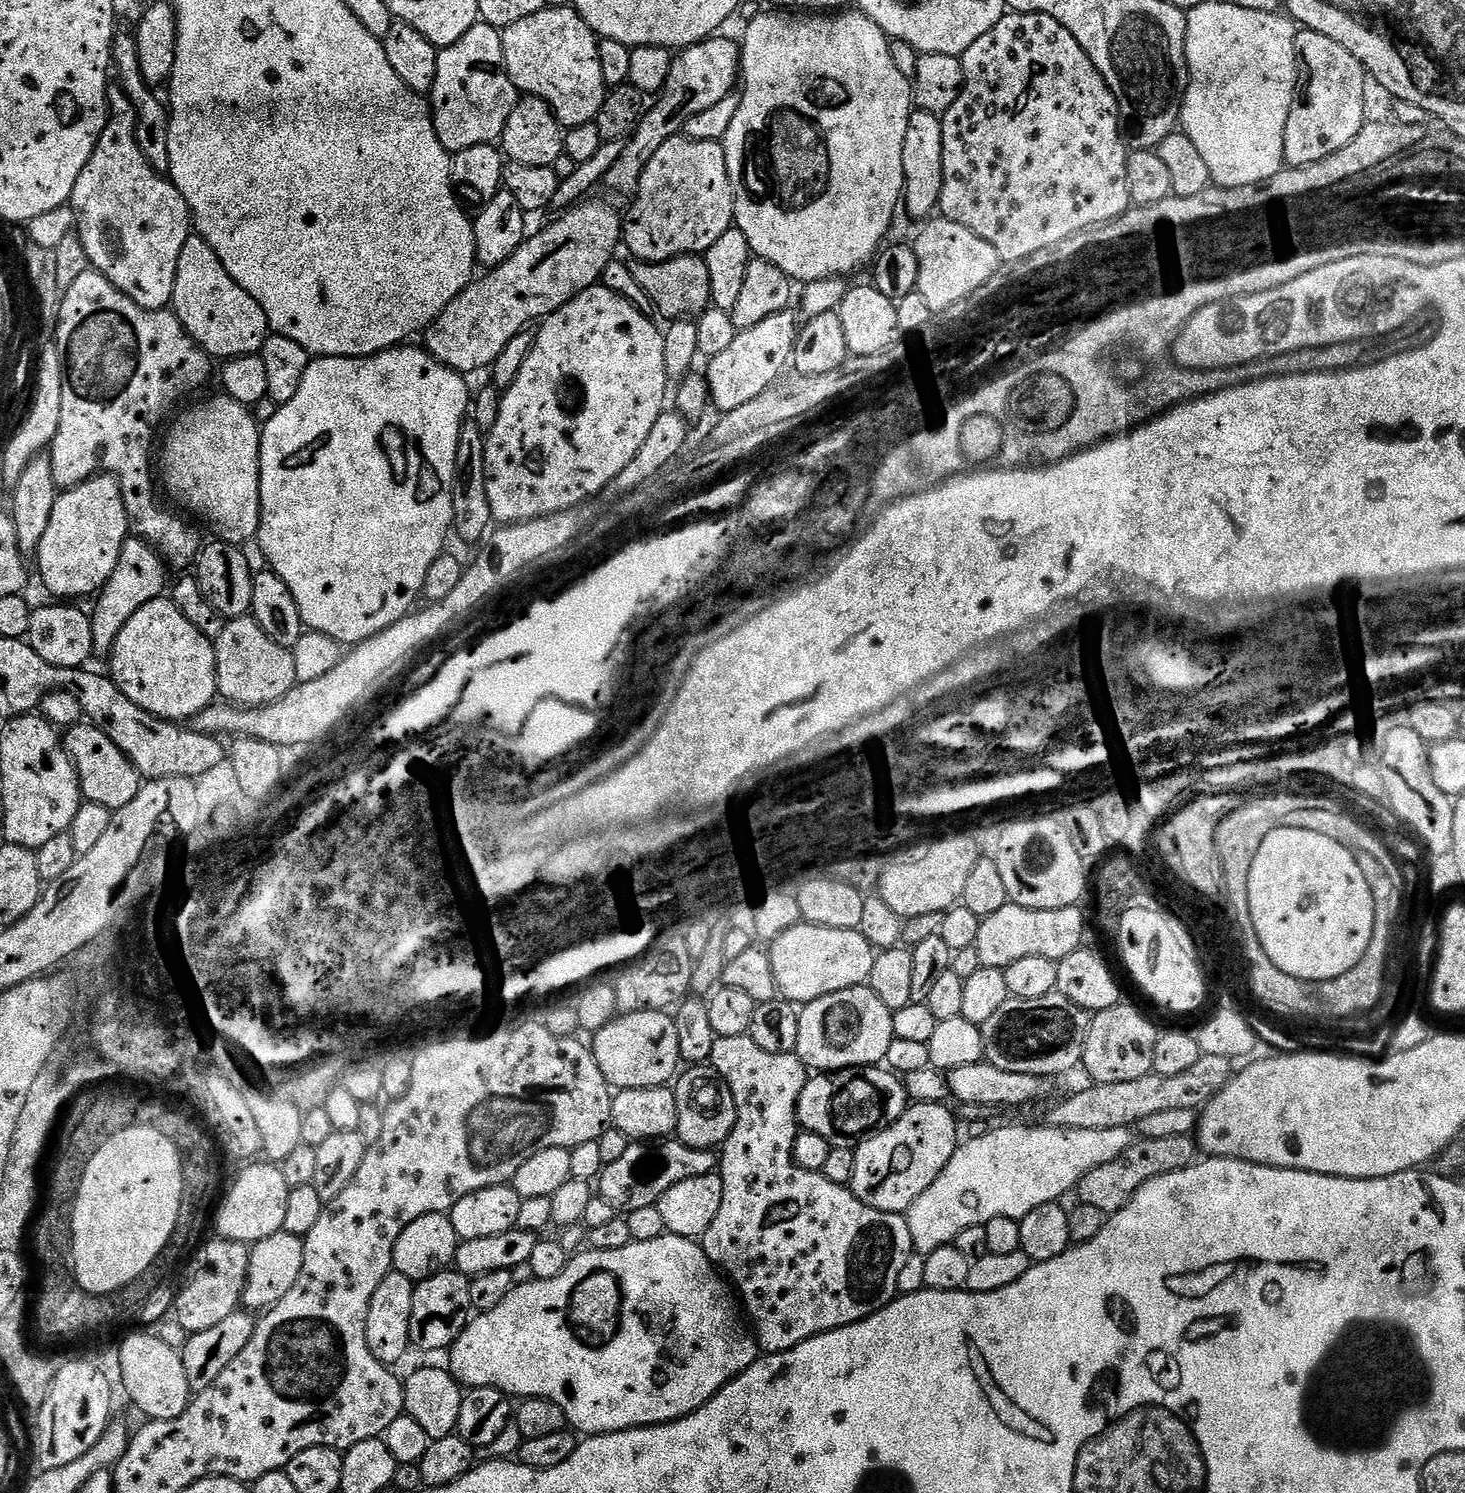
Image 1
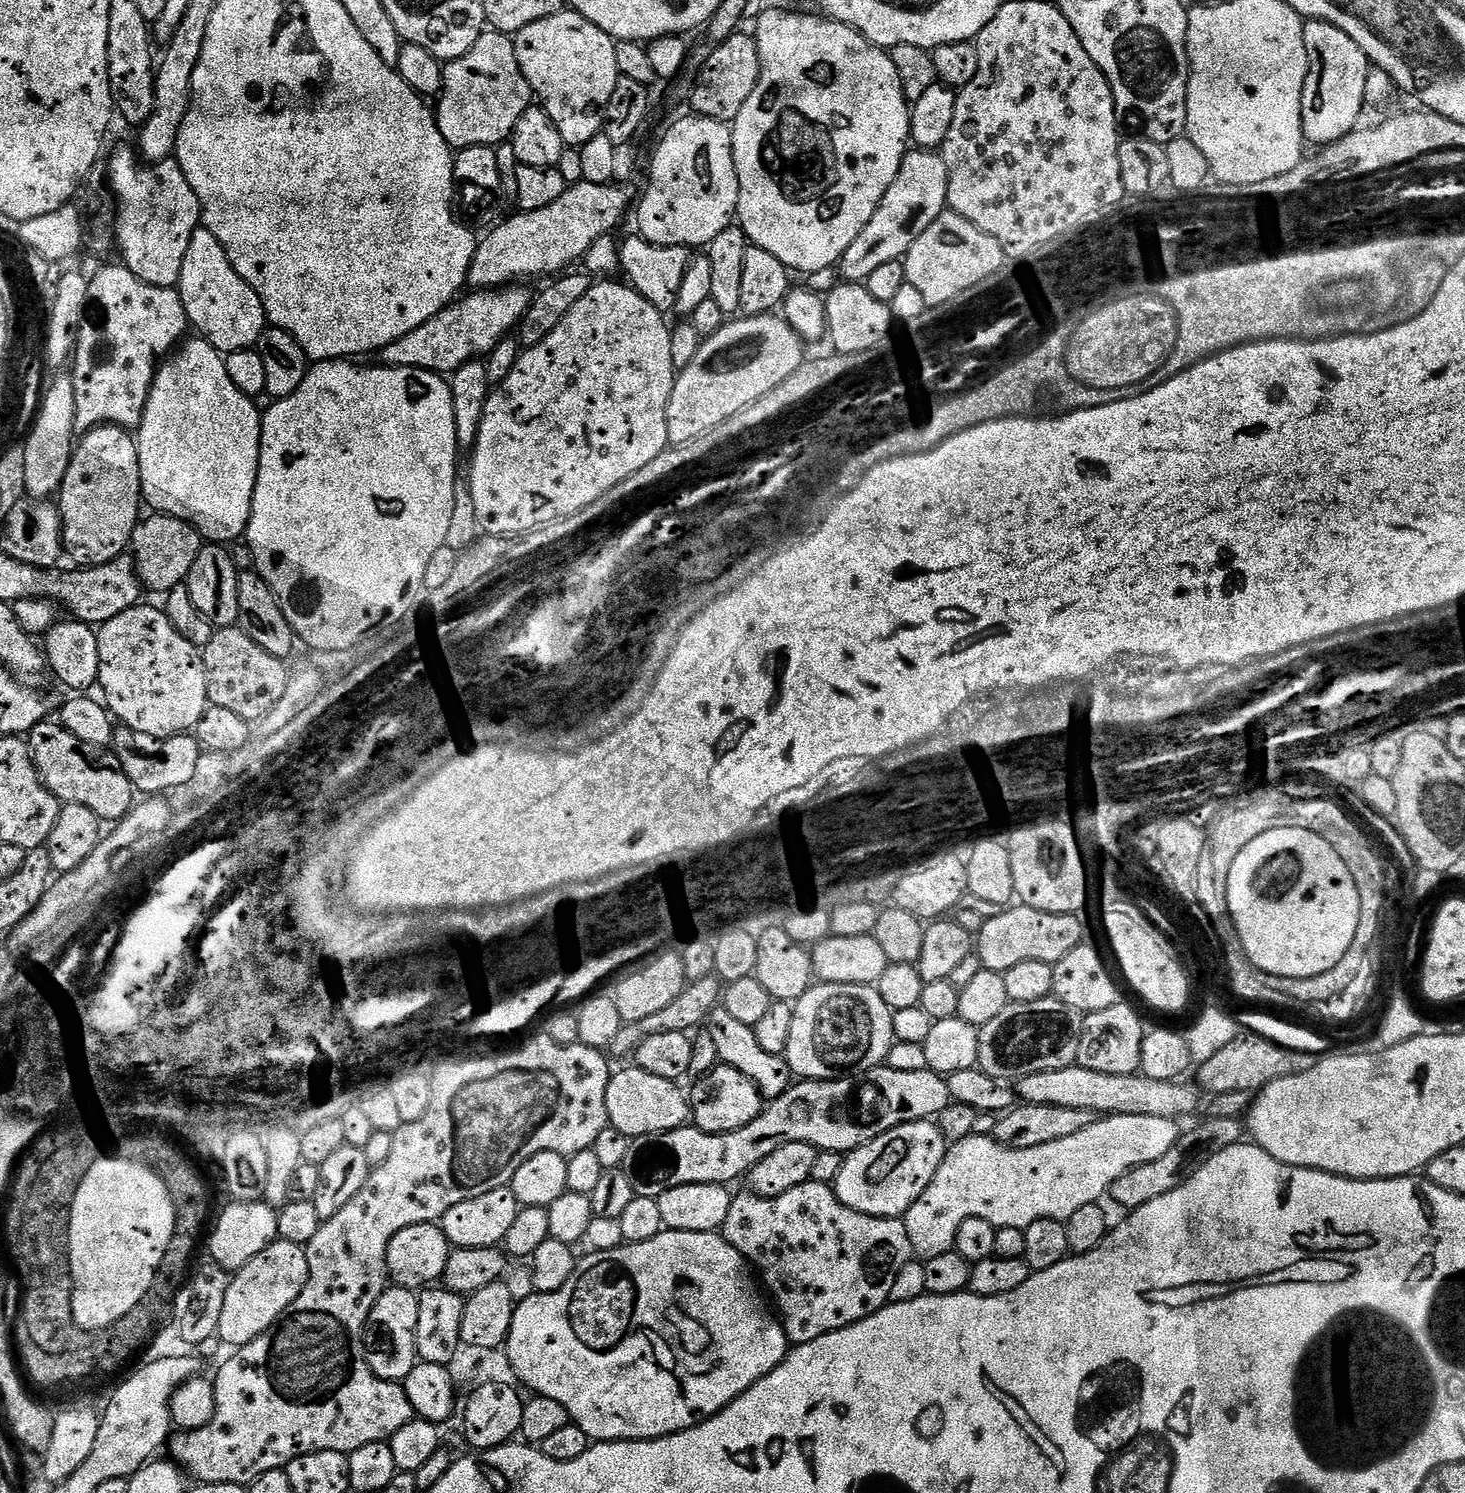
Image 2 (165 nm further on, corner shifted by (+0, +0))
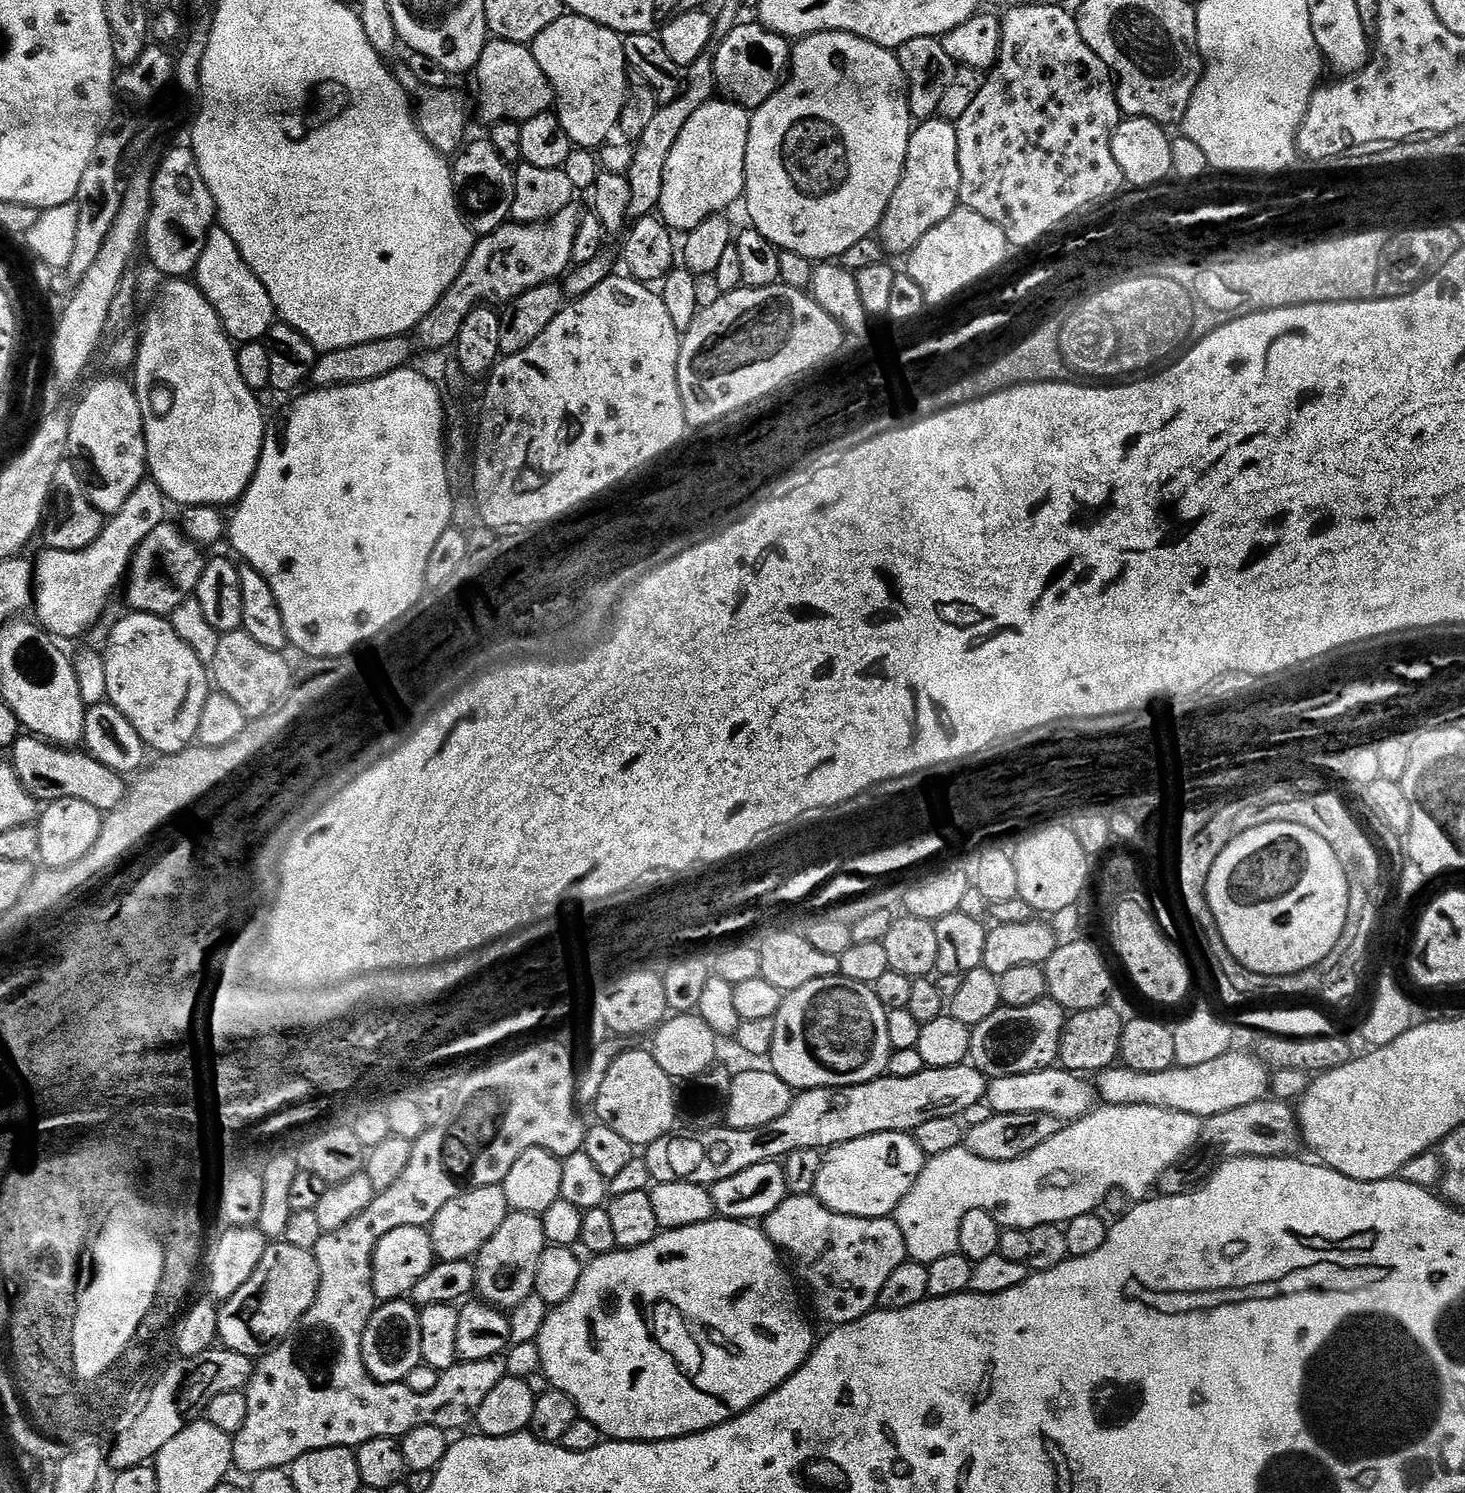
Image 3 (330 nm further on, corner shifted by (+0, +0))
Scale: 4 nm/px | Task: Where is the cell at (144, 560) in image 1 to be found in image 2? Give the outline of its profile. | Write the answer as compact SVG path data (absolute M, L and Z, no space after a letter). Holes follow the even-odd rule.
M152 514L141 519L136 525L130 545L131 555L136 561L136 572L140 576L141 585L152 592L167 594L173 588L187 581L190 566L194 566L194 558L198 558L202 547L202 537L196 527L173 516Z

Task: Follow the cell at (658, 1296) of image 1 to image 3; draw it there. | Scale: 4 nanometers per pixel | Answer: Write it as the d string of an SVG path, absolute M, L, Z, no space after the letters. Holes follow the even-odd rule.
M713 1218L694 1226L661 1231L653 1240L646 1242L646 1246L593 1255L589 1260L584 1264L584 1273L582 1278L578 1278L574 1294L570 1294L566 1302L555 1305L547 1313L541 1332L534 1342L540 1355L540 1372L548 1379L551 1387L569 1396L579 1419L589 1420L594 1426L598 1426L598 1430L608 1440L677 1440L716 1428L719 1424L742 1415L762 1398L778 1390L778 1386L785 1384L808 1361L808 1355L816 1346L818 1336L817 1333L812 1333L812 1328L800 1309L800 1300L796 1297L797 1285L791 1275L788 1277L784 1273L785 1261L781 1253L772 1245L763 1227L755 1223Z

